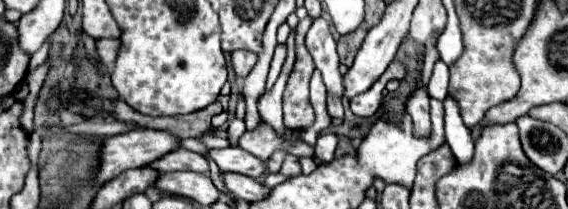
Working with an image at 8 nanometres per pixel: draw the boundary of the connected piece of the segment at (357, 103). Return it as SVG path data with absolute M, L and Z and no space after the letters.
M389 69L373 83L373 87L371 89L367 89L365 93L361 93L361 95L357 95L357 97L353 97L351 99L351 111L357 115L357 117L373 117L377 111L379 111L379 107L381 107L381 99L383 99L383 89L385 89L385 85L391 81L391 79L397 79L397 73L393 75L393 73L389 73Z

